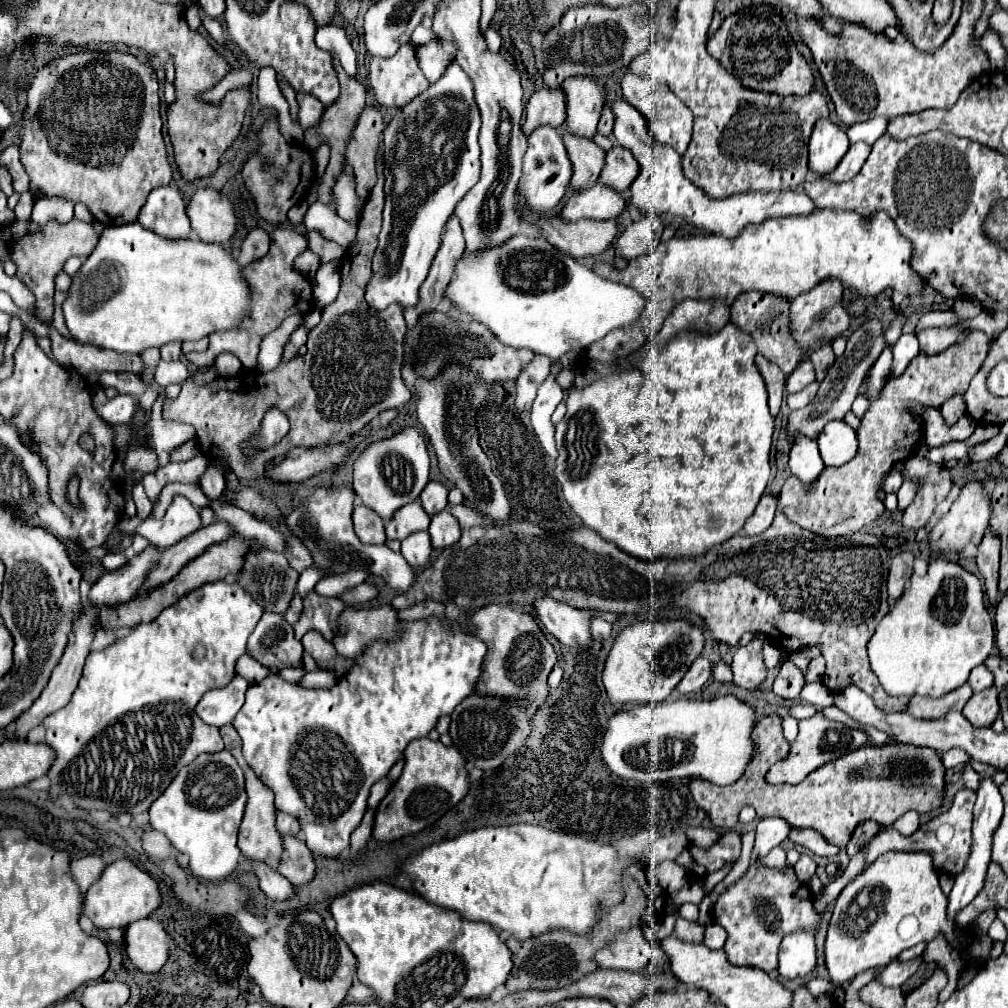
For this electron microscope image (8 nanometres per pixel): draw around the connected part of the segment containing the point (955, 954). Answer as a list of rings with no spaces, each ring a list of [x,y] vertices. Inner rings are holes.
[[[937,935],[925,949],[923,953],[923,959],[925,961],[933,961],[937,965],[941,965],[949,977],[949,983],[947,987],[939,993],[939,1001],[947,1001],[947,997],[957,989],[957,977],[963,969],[963,957],[957,949],[953,949],[949,943],[945,945],[943,941],[943,935]]]

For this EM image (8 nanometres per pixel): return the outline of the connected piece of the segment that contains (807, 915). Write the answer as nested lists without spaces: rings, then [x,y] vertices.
[[[751,865],[747,873],[719,895],[713,909],[713,921],[727,931],[725,953],[731,965],[751,965],[767,973],[777,971],[777,953],[785,935],[795,931],[809,931],[817,935],[821,927],[821,913],[813,907],[813,893],[809,885],[797,881],[791,865],[787,871]]]

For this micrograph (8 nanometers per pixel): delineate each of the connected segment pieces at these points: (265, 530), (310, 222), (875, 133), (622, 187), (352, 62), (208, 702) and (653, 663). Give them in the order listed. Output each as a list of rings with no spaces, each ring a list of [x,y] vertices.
[[[213,501],[209,505],[215,513],[217,519],[221,521],[233,521],[237,525],[237,533],[249,541],[257,541],[267,549],[273,551],[285,551],[287,549],[287,539],[283,533],[279,533],[271,523],[259,521],[253,515],[249,515],[247,511],[239,509],[239,507],[225,507],[225,503],[221,501]]]
[[[315,201],[309,205],[305,219],[303,219],[307,231],[317,229],[321,231],[323,237],[337,241],[343,249],[349,248],[355,241],[358,225],[349,221],[345,221],[327,205]]]
[[[869,119],[865,123],[855,123],[847,129],[847,137],[851,143],[863,141],[867,145],[873,145],[883,133],[885,133],[887,119]]]
[[[613,147],[611,151],[607,151],[599,183],[615,189],[617,193],[625,193],[637,179],[637,175],[639,163],[633,159],[633,153],[629,153],[629,149],[625,147]]]
[[[333,23],[319,25],[317,33],[315,33],[315,43],[317,43],[317,47],[333,53],[339,59],[341,67],[345,69],[345,73],[349,77],[355,75],[355,71],[357,71],[357,53],[353,51],[351,41],[347,39],[347,33],[343,31],[343,27],[337,27]]]
[[[235,677],[227,687],[207,691],[195,707],[197,715],[205,723],[215,725],[215,727],[223,727],[227,723],[233,723],[235,715],[243,707],[247,687],[249,687],[249,683],[243,677]]]
[[[687,621],[635,623],[621,631],[605,661],[603,685],[609,703],[659,703],[665,701],[683,679],[689,665],[701,655],[703,633]]]

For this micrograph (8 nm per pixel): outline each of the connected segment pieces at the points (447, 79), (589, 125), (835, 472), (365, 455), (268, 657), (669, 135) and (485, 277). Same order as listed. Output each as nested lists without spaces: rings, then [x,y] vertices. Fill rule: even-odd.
[[[451,61],[439,81],[435,81],[425,93],[417,95],[405,105],[397,117],[383,131],[383,163],[385,163],[385,211],[383,231],[379,233],[379,247],[373,257],[373,277],[367,285],[365,299],[375,309],[385,309],[391,303],[399,303],[405,309],[417,305],[419,287],[425,281],[431,261],[441,245],[441,233],[445,221],[453,215],[461,197],[477,183],[479,163],[479,135],[481,113],[475,103],[473,81],[461,69],[457,61]]]
[[[569,77],[563,81],[561,91],[565,93],[569,133],[593,139],[603,109],[603,89],[591,77]]]
[[[973,329],[963,343],[955,343],[939,355],[919,353],[901,377],[889,379],[881,391],[881,397],[871,403],[861,419],[861,427],[857,429],[859,451],[849,463],[841,467],[825,467],[811,487],[805,487],[795,475],[783,483],[779,507],[783,507],[787,519],[823,537],[853,535],[863,525],[879,519],[885,513],[885,505],[879,497],[879,491],[887,479],[885,475],[897,461],[913,455],[915,445],[923,435],[921,417],[907,409],[907,401],[915,399],[923,405],[941,407],[951,395],[963,393],[969,387],[971,377],[981,367],[985,353],[989,351],[989,341],[991,339],[983,331]]]
[[[405,427],[391,439],[371,443],[353,465],[353,489],[363,505],[373,509],[383,521],[391,521],[393,513],[403,505],[417,501],[429,481],[429,453],[421,433]]]
[[[263,613],[255,631],[249,637],[247,653],[265,667],[301,667],[303,645],[293,637],[291,625],[283,615]]]
[[[625,73],[623,81],[621,81],[621,89],[623,89],[623,99],[629,101],[647,119],[647,127],[655,135],[655,141],[671,145],[677,153],[683,155],[691,141],[691,127],[693,127],[693,115],[683,105],[683,101],[677,95],[669,93],[669,89],[665,89],[665,85],[657,87],[631,73]]]
[[[527,235],[509,239],[501,249],[485,249],[485,253],[463,255],[457,261],[455,277],[451,279],[445,295],[461,313],[487,325],[505,345],[545,353],[555,361],[569,349],[585,347],[587,337],[591,345],[613,329],[633,325],[645,309],[645,299],[635,289],[599,277],[591,269],[579,265],[573,257],[557,251],[545,237]],[[525,249],[539,253],[539,263],[535,265],[545,267],[545,291],[525,293],[509,287],[505,281],[501,259]]]

